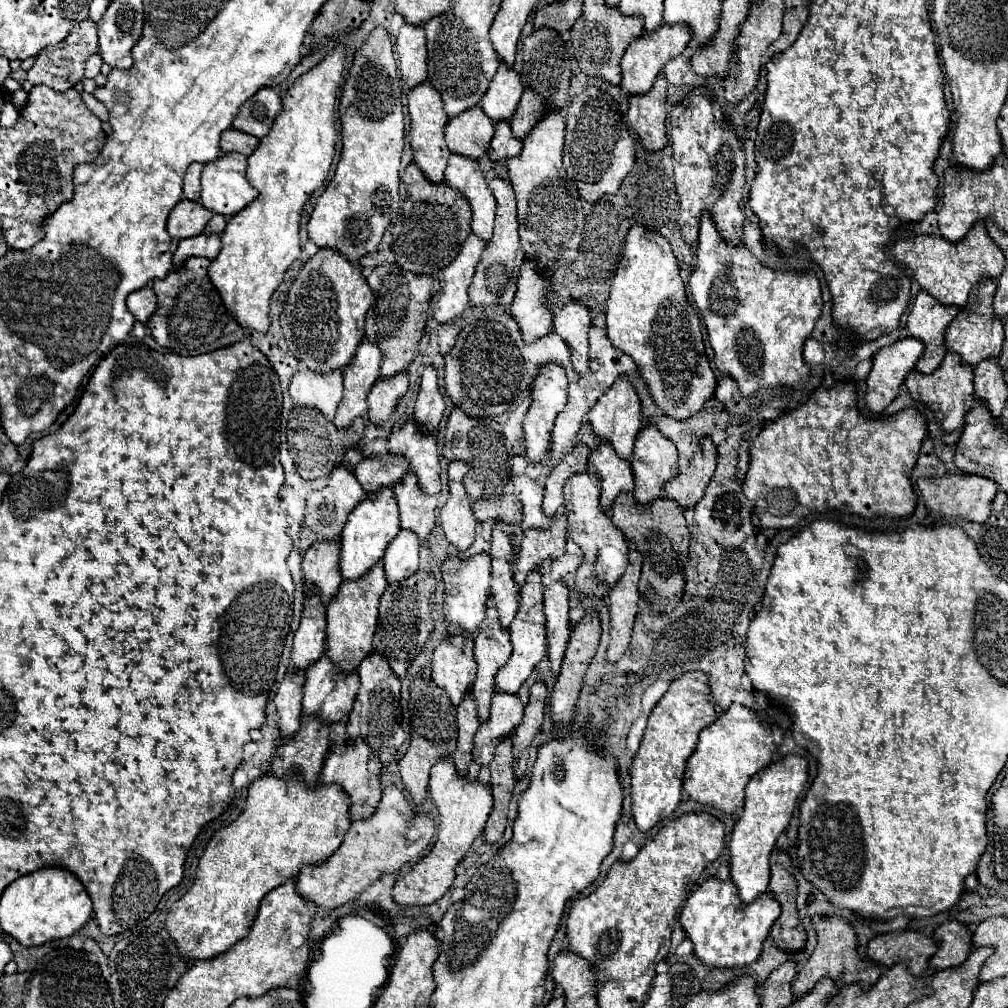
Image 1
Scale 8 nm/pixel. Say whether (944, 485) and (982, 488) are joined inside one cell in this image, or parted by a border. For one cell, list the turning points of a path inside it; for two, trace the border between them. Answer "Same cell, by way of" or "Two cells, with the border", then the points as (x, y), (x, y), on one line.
Same cell, by way of (967, 485)

